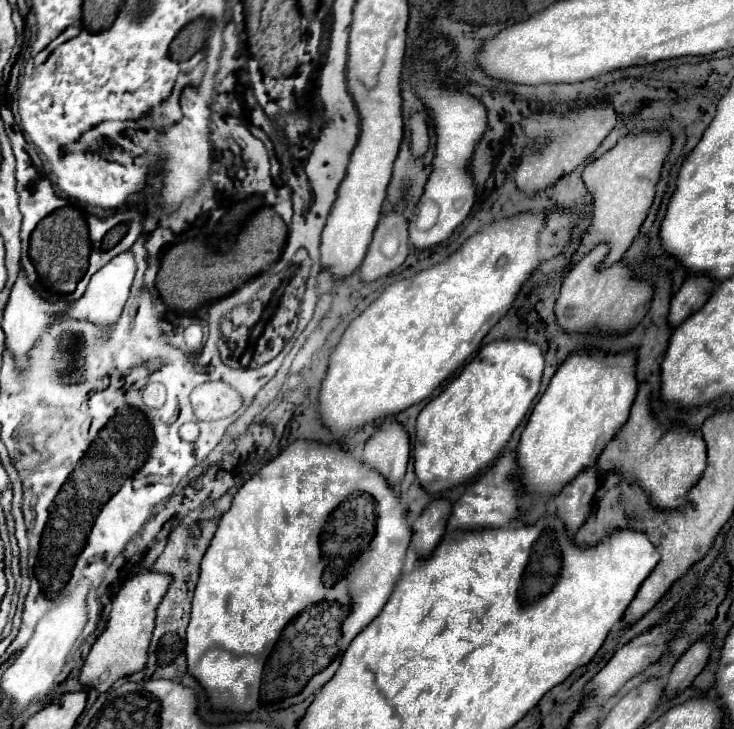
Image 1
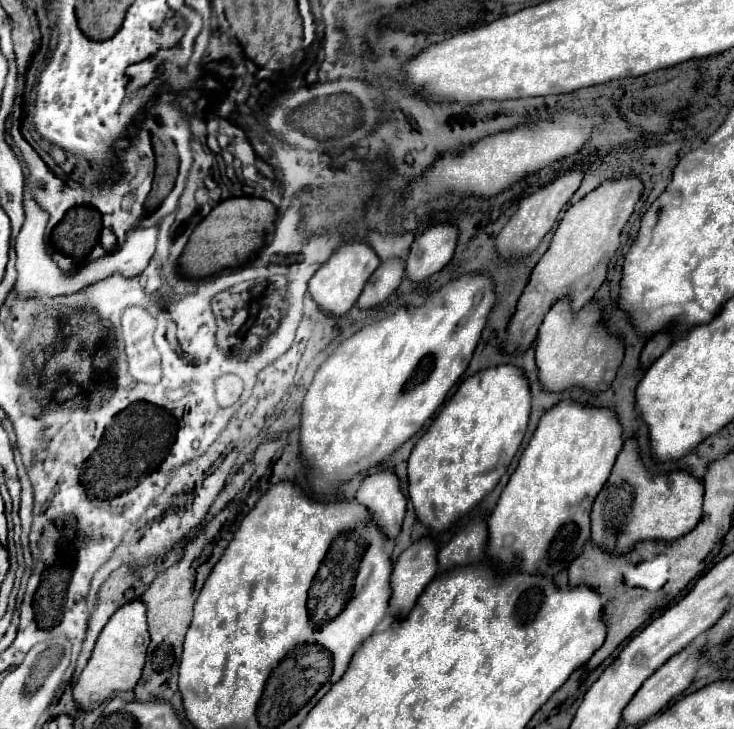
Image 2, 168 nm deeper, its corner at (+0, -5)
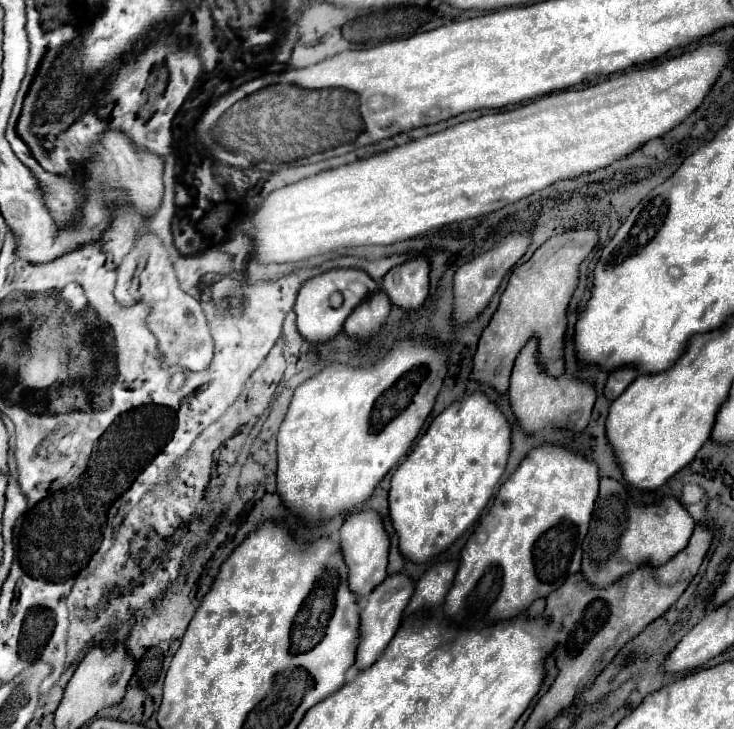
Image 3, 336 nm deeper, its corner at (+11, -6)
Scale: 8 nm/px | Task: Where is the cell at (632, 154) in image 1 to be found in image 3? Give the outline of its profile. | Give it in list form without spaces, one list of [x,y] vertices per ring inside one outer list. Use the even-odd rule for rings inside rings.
[[[593,227],[563,233],[551,237],[533,253],[527,263],[513,269],[499,307],[479,339],[477,353],[473,357],[473,371],[469,375],[471,381],[491,385],[499,395],[507,393],[509,371],[513,369],[519,351],[533,337],[537,339],[537,363],[547,371],[547,375],[561,377],[565,373],[563,343],[567,329],[567,305],[577,287],[579,263],[589,255],[595,243],[597,233]]]

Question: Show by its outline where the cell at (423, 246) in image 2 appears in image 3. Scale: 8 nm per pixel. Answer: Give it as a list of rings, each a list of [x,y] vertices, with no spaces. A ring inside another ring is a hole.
[[[413,259],[393,267],[383,277],[381,291],[403,311],[419,309],[429,293],[429,263],[425,259]]]

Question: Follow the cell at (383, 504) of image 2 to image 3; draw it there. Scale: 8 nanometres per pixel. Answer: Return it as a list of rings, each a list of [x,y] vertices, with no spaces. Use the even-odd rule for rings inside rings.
[[[357,511],[347,517],[341,527],[341,553],[349,569],[349,589],[361,601],[387,577],[387,555],[389,555],[389,535],[383,527],[381,517],[375,511]]]

